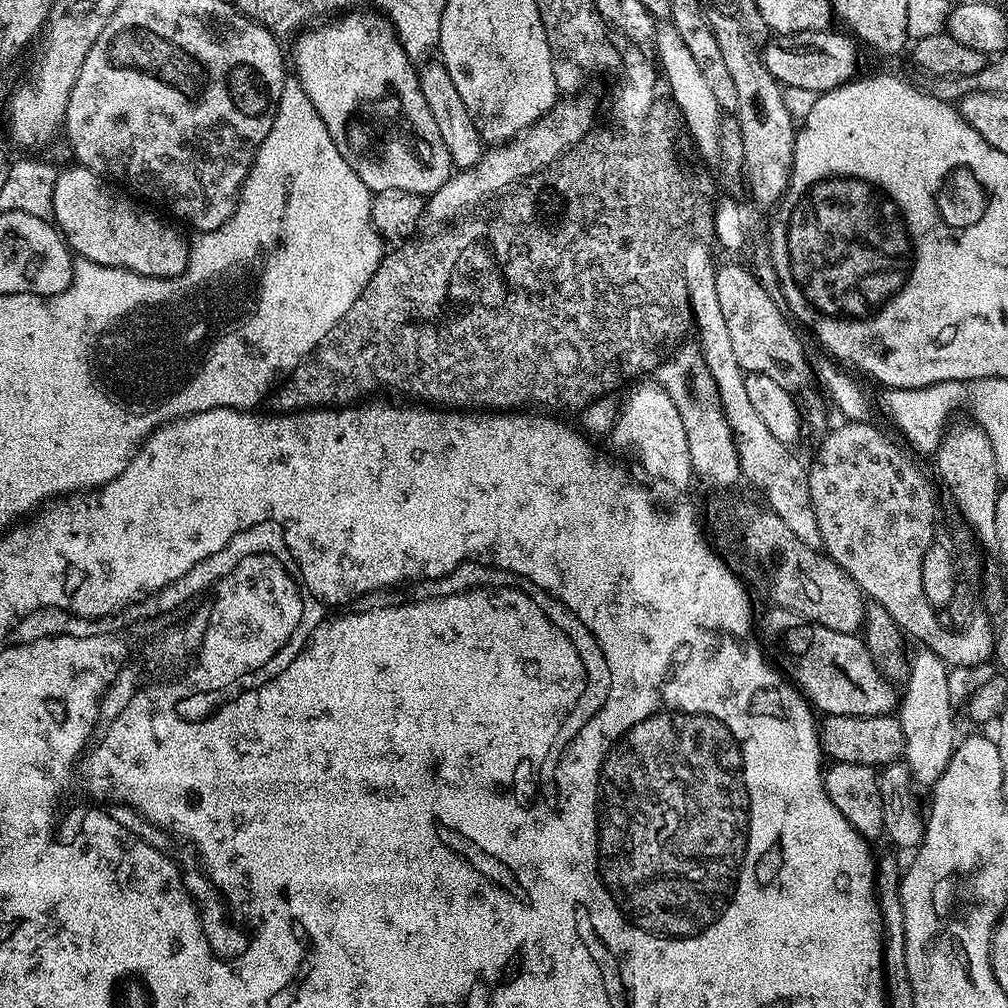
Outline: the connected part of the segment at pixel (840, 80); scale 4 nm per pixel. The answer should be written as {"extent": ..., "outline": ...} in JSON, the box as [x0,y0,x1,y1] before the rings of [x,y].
{"extent":[762,30,857,94],"outline":[[[810,30],[773,35],[773,40],[762,48],[766,70],[770,70],[770,74],[774,74],[776,81],[785,89],[801,88],[811,94],[829,92],[848,83],[857,75],[856,48],[840,33],[832,31]]]}

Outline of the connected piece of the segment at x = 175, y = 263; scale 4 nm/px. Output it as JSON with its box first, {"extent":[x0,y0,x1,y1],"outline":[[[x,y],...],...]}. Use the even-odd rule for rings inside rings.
{"extent":[51,166,189,276],"outline":[[[71,166],[59,173],[54,186],[53,214],[51,219],[60,230],[69,249],[77,257],[98,262],[102,266],[111,268],[125,268],[134,274],[143,276],[181,276],[188,265],[189,241],[175,228],[175,223],[167,224],[163,215],[155,216],[151,207],[137,202],[131,195],[115,196],[112,193],[113,185],[106,182],[105,177],[88,168]]]}

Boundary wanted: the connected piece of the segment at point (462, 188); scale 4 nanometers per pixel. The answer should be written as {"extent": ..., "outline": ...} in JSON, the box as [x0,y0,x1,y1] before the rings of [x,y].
{"extent":[426,97,594,220],"outline":[[[582,97],[571,99],[574,101],[568,103],[564,103],[564,100],[557,101],[555,107],[544,118],[532,124],[523,135],[485,149],[483,156],[472,169],[455,171],[451,178],[427,199],[426,214],[434,214],[434,218],[449,220],[454,212],[476,202],[480,198],[480,192],[492,192],[496,188],[502,188],[508,182],[512,182],[512,178],[528,174],[546,162],[553,164],[562,153],[568,152],[591,133],[594,112],[591,104]]]}

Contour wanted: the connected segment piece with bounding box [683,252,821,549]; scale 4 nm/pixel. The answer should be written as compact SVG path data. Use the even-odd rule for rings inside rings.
M700 252L692 261L683 265L684 281L688 291L688 305L692 308L694 336L698 341L700 356L704 366L716 384L716 398L719 408L724 412L729 424L737 450L737 462L740 474L764 495L763 503L771 512L778 514L782 522L807 548L819 549L821 540L818 520L815 518L814 506L810 500L810 482L806 464L792 453L789 445L778 442L774 434L770 434L770 426L762 422L761 416L754 411L750 397L746 395L745 373L738 366L738 358L734 358L734 349L730 346L730 333L726 330L726 318L722 318L722 309L718 307L716 290L717 261L712 261L706 253Z

